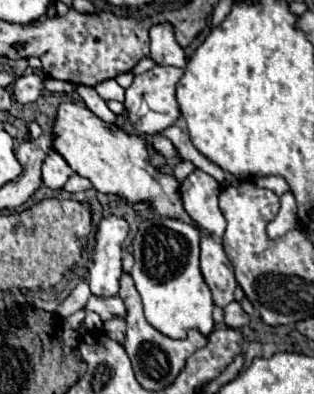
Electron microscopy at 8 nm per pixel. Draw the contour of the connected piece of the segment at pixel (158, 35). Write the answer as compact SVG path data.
M169 24L153 26L149 36L151 36L151 58L155 60L155 64L185 68L185 64L187 64L185 52L175 42L175 36L173 36Z

